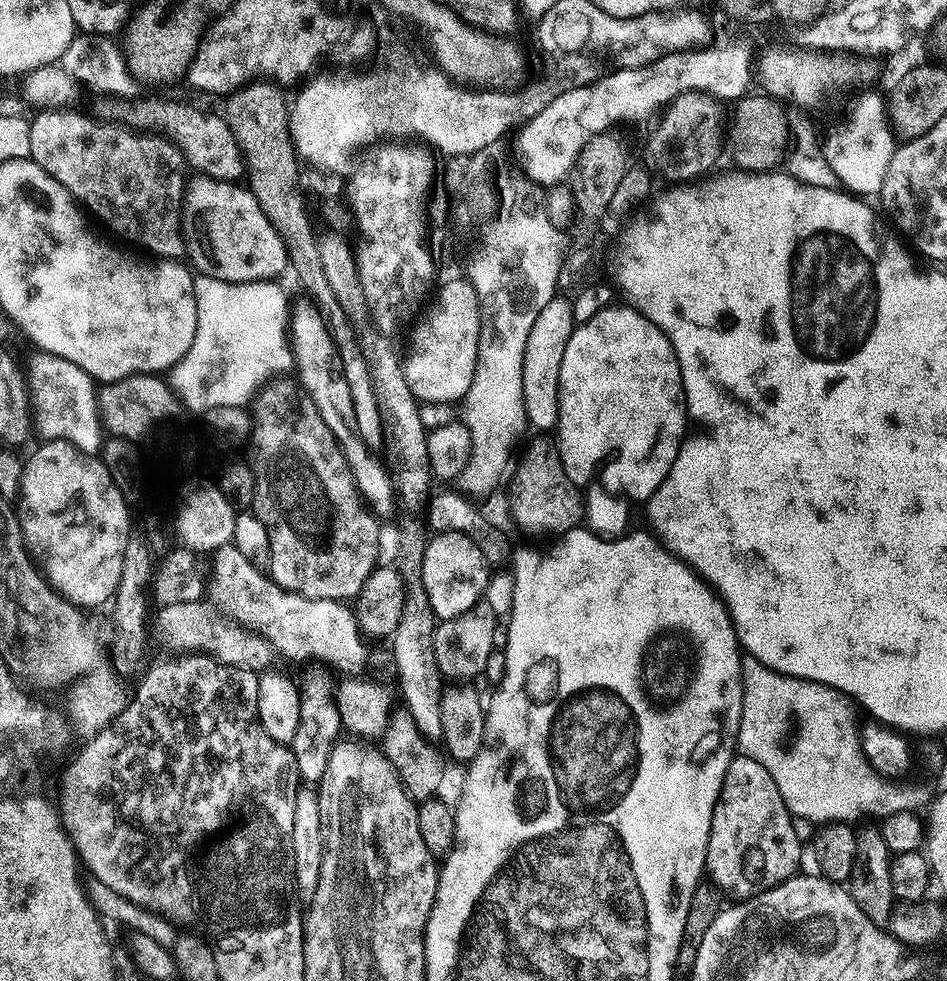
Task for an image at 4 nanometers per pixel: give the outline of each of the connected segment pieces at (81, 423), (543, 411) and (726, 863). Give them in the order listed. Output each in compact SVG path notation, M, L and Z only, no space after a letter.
M37 351L37 356L26 364L26 379L30 389L30 399L34 405L34 424L41 432L44 440L65 440L87 456L99 457L106 439L106 429L100 419L100 397L97 381L92 379L86 370L74 366L74 362L66 362L66 358L52 356L49 352Z
M557 296L540 310L533 329L526 340L526 351L523 355L522 394L526 409L526 422L538 430L553 431L557 424L558 414L558 377L565 354L566 343L569 342L576 321L573 318L571 301Z
M736 754L722 775L724 781L710 822L704 867L711 881L732 898L757 896L797 875L799 868L796 867L800 864L797 825L762 762Z

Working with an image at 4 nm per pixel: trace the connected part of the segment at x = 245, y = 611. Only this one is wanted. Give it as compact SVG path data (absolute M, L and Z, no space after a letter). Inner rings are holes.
M233 543L216 550L214 559L216 559L215 602L238 623L266 638L279 655L281 652L288 660L321 660L322 663L344 672L340 674L364 672L362 670L368 660L369 641L360 629L355 611L347 603L338 600L315 600L297 592L286 591L274 583L271 576L261 571L257 565L250 563L242 554L242 550L238 550Z

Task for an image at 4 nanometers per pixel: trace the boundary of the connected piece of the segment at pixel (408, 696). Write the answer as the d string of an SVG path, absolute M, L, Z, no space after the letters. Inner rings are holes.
M409 571L406 576L408 585L408 601L403 606L402 622L398 622L395 632L390 638L392 643L392 660L396 663L396 676L400 679L400 692L404 695L406 710L414 718L418 730L429 742L443 741L442 714L442 678L435 662L432 650L432 636L435 634L438 621L430 602L426 598L424 584L420 580L419 571Z

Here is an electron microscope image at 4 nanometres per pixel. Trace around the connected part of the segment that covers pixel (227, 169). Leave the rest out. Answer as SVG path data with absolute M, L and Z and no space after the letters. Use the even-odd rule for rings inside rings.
M140 104L131 109L130 120L136 126L153 124L153 129L162 130L163 135L169 137L173 144L183 153L187 163L192 164L197 173L213 176L215 180L239 181L245 175L246 163L240 151L240 146L230 130L227 119L223 115L207 116L188 104L180 105L176 110L156 106L147 108ZM241 175L241 176L240 176Z

